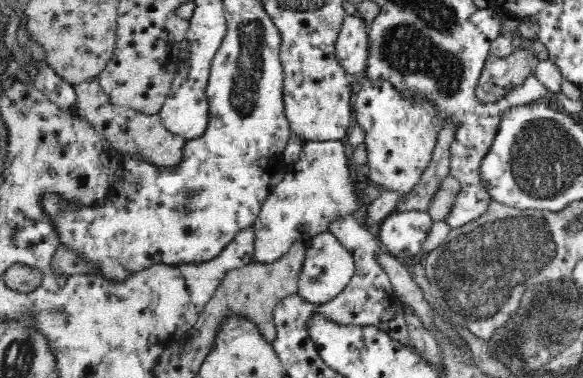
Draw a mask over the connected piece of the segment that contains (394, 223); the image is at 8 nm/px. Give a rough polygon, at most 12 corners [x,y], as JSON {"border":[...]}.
{"border":[[394,212],[375,228],[385,252],[402,260],[423,249],[430,218]]}

